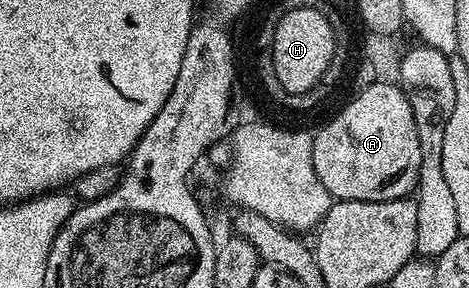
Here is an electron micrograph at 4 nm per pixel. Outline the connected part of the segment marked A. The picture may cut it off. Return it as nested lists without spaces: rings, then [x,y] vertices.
[[[374,82],[355,101],[355,105],[349,108],[348,114],[337,114],[321,125],[313,140],[312,155],[314,172],[318,172],[318,180],[322,180],[326,192],[330,192],[333,199],[346,202],[385,202],[409,197],[415,191],[420,175],[420,149],[418,132],[414,132],[414,116],[410,112],[404,91],[396,84]]]

